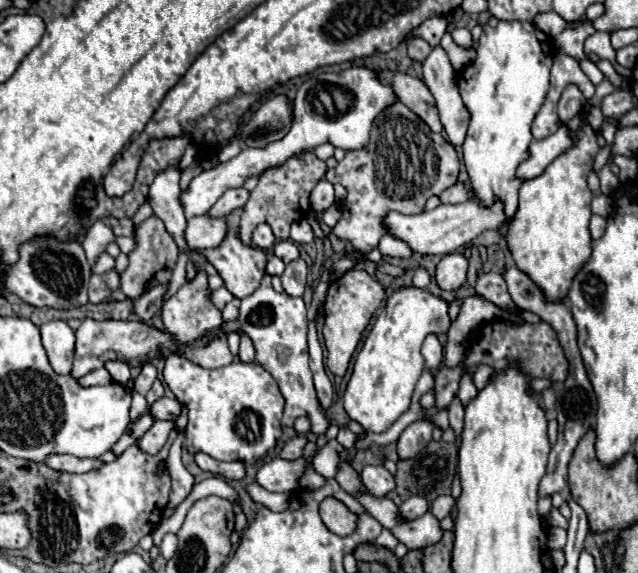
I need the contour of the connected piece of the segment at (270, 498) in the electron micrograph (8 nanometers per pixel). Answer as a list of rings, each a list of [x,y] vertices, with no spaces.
[[[248,485],[248,493],[255,493],[255,502],[268,507],[270,511],[286,511],[288,509],[288,495],[274,493],[262,489],[260,485]]]

